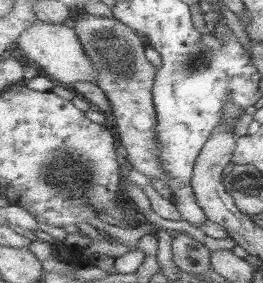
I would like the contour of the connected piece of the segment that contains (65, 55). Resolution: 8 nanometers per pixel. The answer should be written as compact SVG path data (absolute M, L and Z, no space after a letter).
M38 20L34 26L20 36L17 48L28 62L38 64L55 83L66 88L71 89L76 82L96 83L98 80L100 69L96 69L94 61L86 55L83 42L79 40L79 34L76 33L75 28Z

